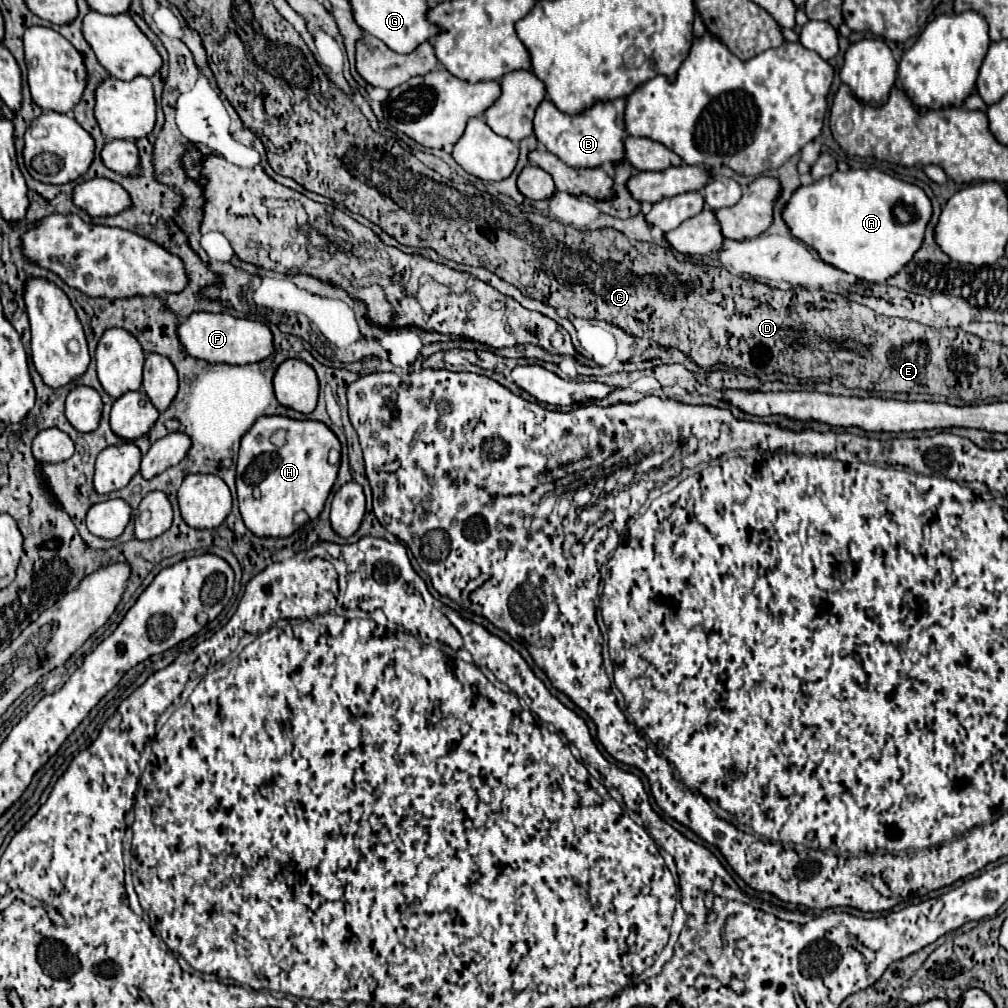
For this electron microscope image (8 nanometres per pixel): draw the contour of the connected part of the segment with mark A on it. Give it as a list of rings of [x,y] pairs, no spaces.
[[[876,168],[848,170],[824,176],[812,186],[800,186],[784,208],[784,220],[792,234],[812,246],[820,258],[848,274],[856,274],[864,282],[886,282],[896,276],[920,250],[926,226],[932,218],[932,202],[916,184],[892,178]]]

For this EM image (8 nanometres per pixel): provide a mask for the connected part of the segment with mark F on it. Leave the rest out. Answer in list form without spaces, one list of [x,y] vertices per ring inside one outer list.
[[[194,312],[182,324],[178,324],[178,340],[192,358],[222,364],[252,364],[272,354],[272,332],[266,324],[256,320],[242,320],[230,314]]]

